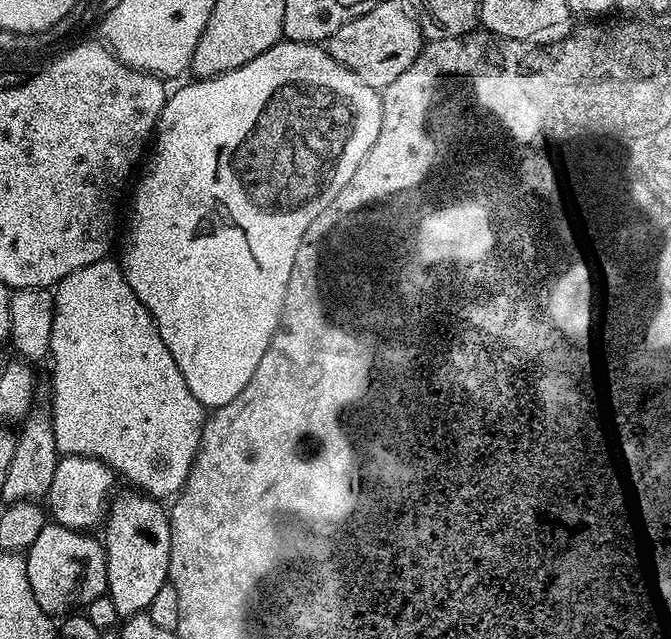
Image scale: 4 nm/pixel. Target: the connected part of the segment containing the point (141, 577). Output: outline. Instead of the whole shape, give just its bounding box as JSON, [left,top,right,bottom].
[102,490,172,618]

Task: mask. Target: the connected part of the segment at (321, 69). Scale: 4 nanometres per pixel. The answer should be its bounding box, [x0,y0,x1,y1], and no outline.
[122,39,386,410]

